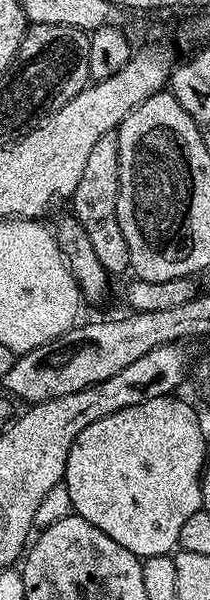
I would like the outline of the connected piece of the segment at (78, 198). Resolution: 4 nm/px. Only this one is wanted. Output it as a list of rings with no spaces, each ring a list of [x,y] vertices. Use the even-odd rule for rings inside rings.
[[[116,130],[106,132],[94,144],[94,149],[86,155],[86,164],[82,168],[82,177],[78,188],[74,188],[70,199],[71,217],[82,224],[86,236],[90,236],[98,260],[106,267],[109,275],[128,274],[131,271],[130,248],[126,248],[126,236],[118,228],[118,188],[120,187],[120,165],[118,164],[118,136]]]

